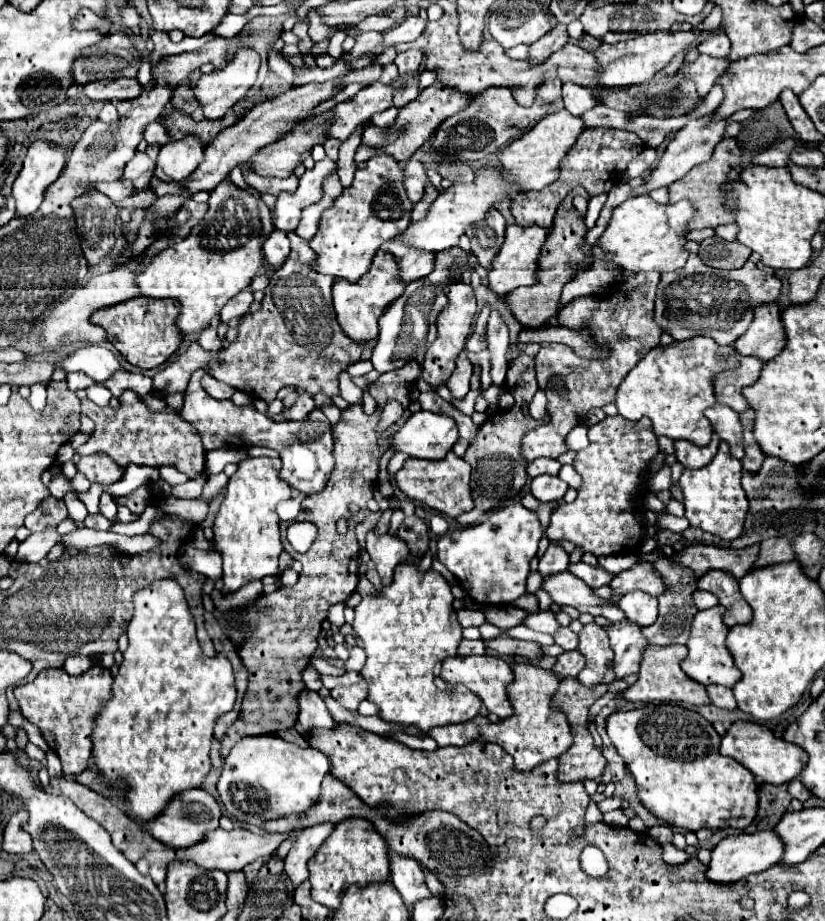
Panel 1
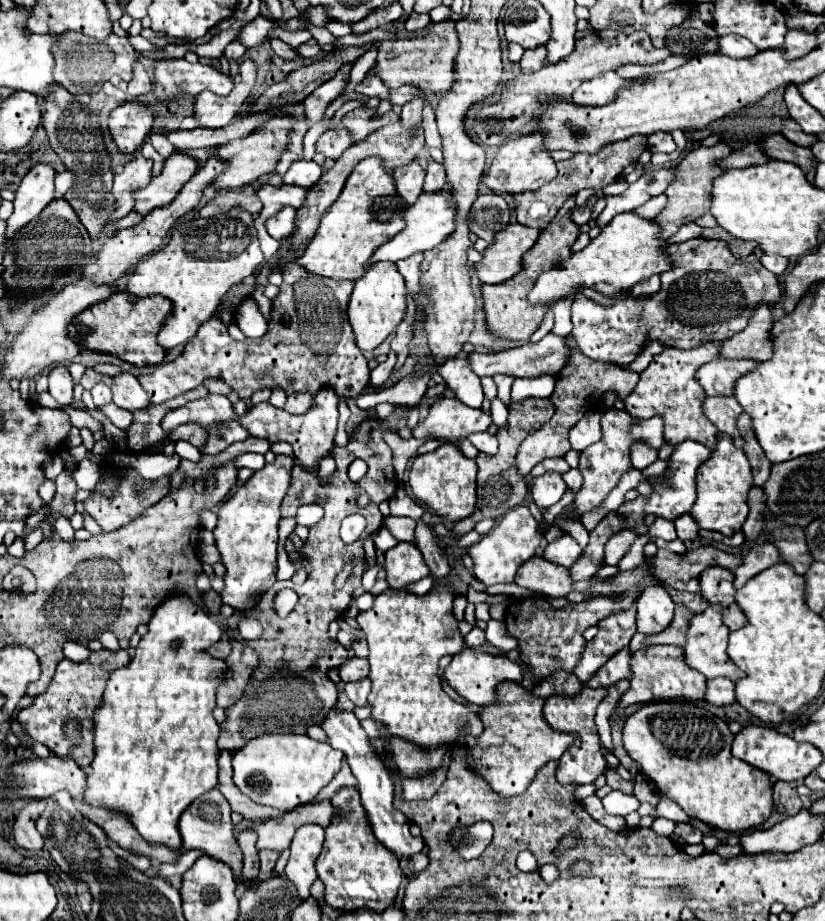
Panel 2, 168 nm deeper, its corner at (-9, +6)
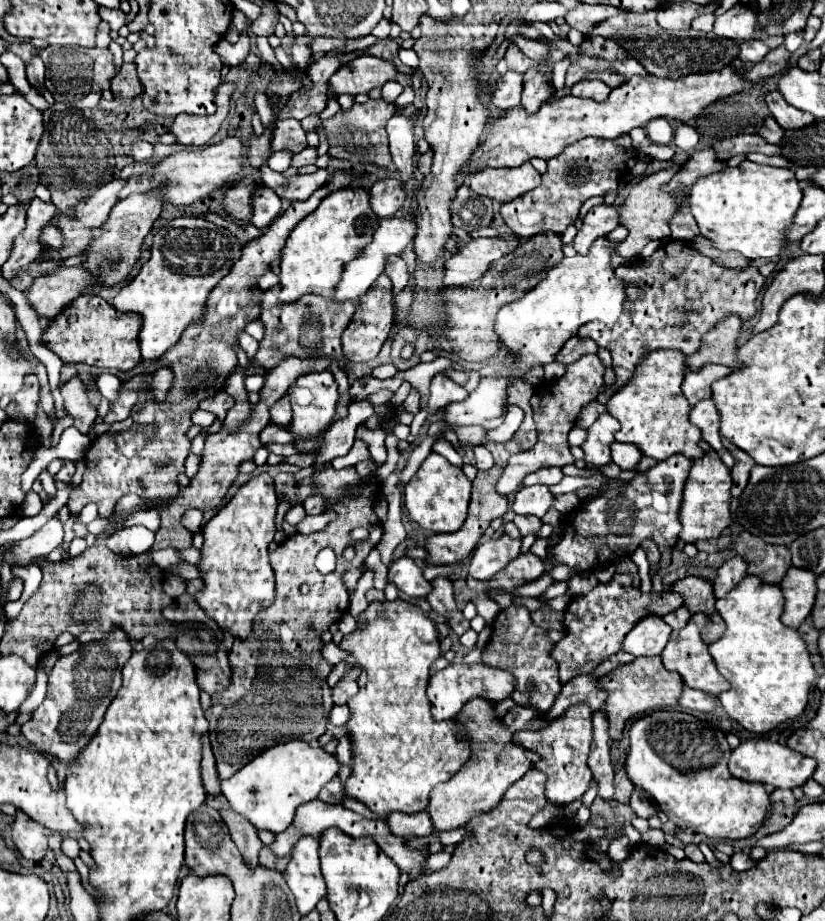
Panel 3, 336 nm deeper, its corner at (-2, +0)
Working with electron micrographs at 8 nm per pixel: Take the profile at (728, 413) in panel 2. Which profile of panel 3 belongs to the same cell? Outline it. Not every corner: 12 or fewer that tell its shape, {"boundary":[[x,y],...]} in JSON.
{"boundary":[[711,399],[699,401],[689,421],[703,431],[703,439],[733,467],[731,453],[719,435],[721,415]]}

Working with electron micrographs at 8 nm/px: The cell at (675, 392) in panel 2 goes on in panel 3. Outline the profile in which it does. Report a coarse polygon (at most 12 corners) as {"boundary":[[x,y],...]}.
{"boundary":[[645,355],[607,401],[617,441],[701,457],[679,387],[687,355]]}

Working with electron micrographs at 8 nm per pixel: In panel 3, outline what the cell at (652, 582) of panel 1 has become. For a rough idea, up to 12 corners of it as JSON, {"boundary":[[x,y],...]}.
{"boundary":[[527,607],[499,611],[483,663],[517,677],[541,713],[561,691],[549,631]]}

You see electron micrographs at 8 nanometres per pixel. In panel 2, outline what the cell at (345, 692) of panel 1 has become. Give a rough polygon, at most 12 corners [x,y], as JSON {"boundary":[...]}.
{"boundary":[[370,679],[346,683],[344,693],[354,705],[366,705]]}

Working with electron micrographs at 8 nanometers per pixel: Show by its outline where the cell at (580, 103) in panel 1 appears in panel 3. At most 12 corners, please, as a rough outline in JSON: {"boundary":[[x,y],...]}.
{"boundary":[[585,79],[573,85],[571,95],[605,101],[605,83]]}

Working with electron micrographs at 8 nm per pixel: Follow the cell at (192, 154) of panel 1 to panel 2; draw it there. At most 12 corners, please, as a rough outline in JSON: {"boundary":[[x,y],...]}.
{"boundary":[[172,155],[162,173],[134,195],[146,217],[166,207],[198,171],[196,159]]}

